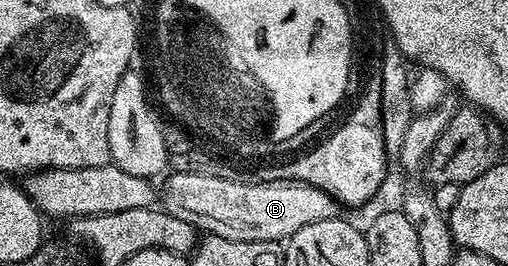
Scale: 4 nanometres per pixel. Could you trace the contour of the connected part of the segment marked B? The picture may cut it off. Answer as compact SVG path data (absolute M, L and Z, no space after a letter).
M174 172L167 177L169 178L165 184L165 192L163 188L159 196L160 207L183 221L190 221L191 214L193 214L200 218L208 233L227 241L275 241L280 243L293 236L303 226L311 225L313 222L336 219L340 215L339 211L341 211L340 204L333 200L330 195L327 195L325 191L300 182L260 183L231 176L217 177L191 172Z

